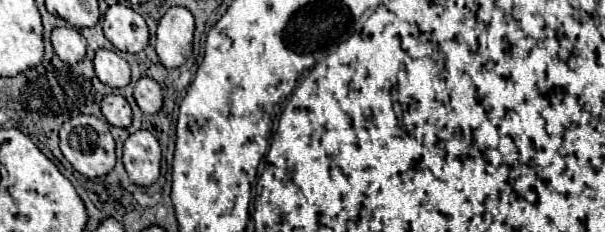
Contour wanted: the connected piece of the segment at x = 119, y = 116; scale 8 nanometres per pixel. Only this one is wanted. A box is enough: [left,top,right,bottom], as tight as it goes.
[102,93,132,127]

